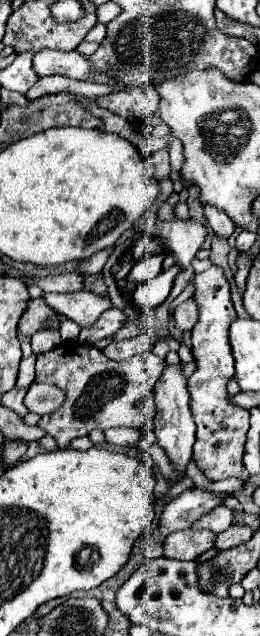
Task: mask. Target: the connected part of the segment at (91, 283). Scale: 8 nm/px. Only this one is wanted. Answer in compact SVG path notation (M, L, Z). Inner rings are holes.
M101 274L85 276L85 290L91 290L95 294L107 294L107 286L103 282L103 276Z

